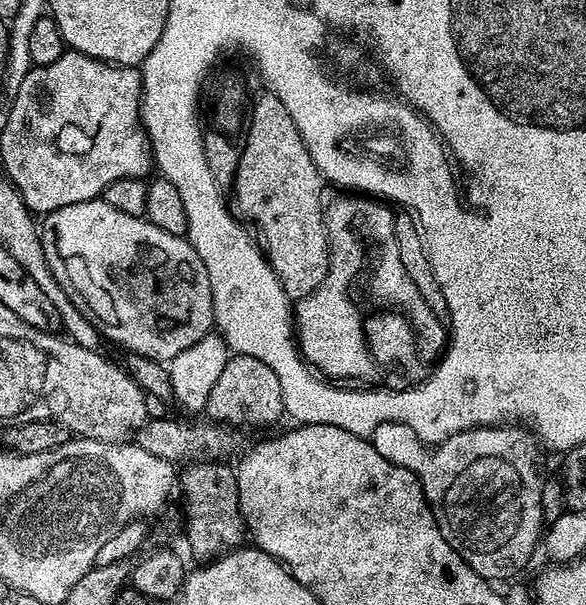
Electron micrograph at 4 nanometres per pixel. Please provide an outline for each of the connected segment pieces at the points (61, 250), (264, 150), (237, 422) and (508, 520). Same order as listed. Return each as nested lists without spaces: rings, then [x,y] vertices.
[[[102,198],[62,206],[62,210],[47,213],[43,220],[39,238],[53,278],[108,340],[128,348],[124,350],[129,353],[164,362],[213,331],[216,315],[210,274],[206,274],[202,258],[185,237],[166,234],[145,217],[122,214]]]
[[[265,94],[257,100],[255,97],[246,132],[247,128],[244,153],[239,153],[234,164],[230,211],[245,229],[254,233],[256,247],[280,279],[289,301],[295,302],[318,290],[328,273],[325,177],[314,162],[312,149],[302,142],[290,110],[276,96]]]
[[[229,355],[226,370],[222,370],[214,390],[210,390],[207,419],[241,430],[240,428],[264,428],[284,415],[282,386],[278,382],[278,374],[274,374],[274,370],[266,366],[266,362],[258,362],[258,358],[253,356]]]
[[[388,422],[382,423],[379,427],[375,428],[370,439],[374,446],[374,450],[378,450],[378,454],[382,454],[382,458],[386,458],[391,464],[400,464],[420,479],[420,485],[424,488],[424,496],[428,499],[428,505],[432,508],[434,518],[438,522],[438,526],[442,530],[446,542],[450,542],[450,546],[454,546],[456,553],[458,553],[458,555],[460,555],[460,557],[463,558],[483,580],[489,582],[508,580],[511,576],[518,575],[519,572],[527,566],[528,559],[531,558],[532,551],[534,551],[535,548],[537,551],[538,545],[542,540],[542,533],[546,528],[546,519],[544,520],[544,480],[540,477],[541,449],[538,447],[533,433],[529,431],[527,427],[497,426],[494,428],[471,428],[465,432],[454,434],[441,444],[429,446],[418,438],[418,434],[414,434],[414,430],[410,430],[410,426],[406,426],[402,422]]]

